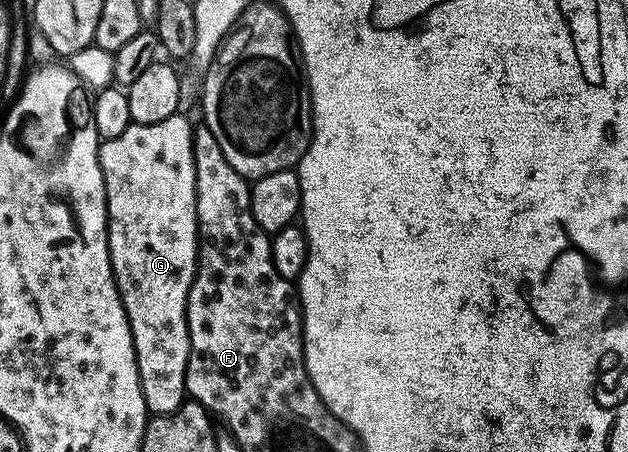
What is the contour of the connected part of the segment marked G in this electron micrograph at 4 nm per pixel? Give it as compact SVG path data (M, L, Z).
M182 112L161 119L161 123L131 124L121 135L103 141L99 147L99 166L103 172L103 186L107 196L107 246L111 252L111 272L115 275L115 286L119 288L119 298L125 307L127 322L131 328L131 338L135 344L135 358L139 368L139 382L148 414L172 413L183 404L187 388L187 360L191 354L191 336L187 330L187 296L195 278L197 250L199 248L199 220L195 218L195 164L193 163L193 125L183 118Z

